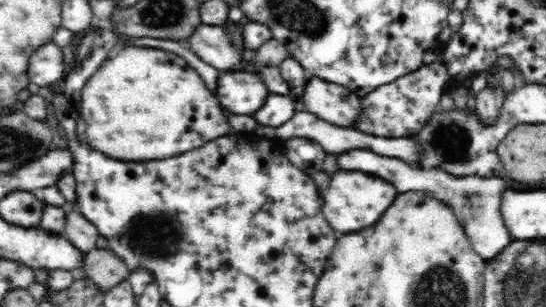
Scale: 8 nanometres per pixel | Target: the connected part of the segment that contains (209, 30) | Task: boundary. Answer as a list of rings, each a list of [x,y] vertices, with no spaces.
[[[200,25],[190,36],[196,55],[220,73],[241,71],[241,49],[233,45],[230,32],[219,26]]]

